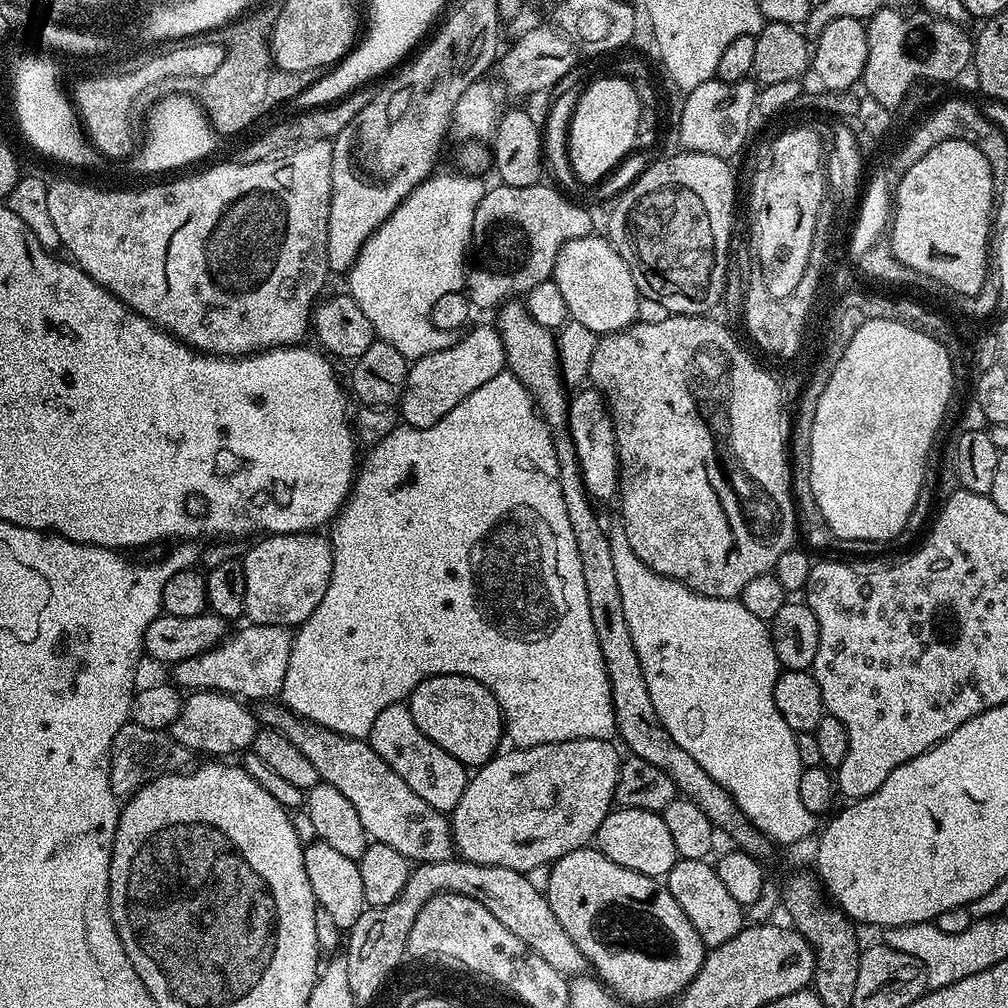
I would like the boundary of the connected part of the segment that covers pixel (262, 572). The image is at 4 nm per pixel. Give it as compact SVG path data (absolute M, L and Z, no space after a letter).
M295 532L278 536L265 535L247 549L242 557L246 574L244 616L253 624L282 626L289 630L306 622L332 577L332 546L327 535Z

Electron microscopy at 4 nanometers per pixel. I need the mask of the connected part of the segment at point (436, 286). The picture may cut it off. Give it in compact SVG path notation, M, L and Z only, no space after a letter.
M437 170L421 182L407 198L395 208L384 225L369 238L356 256L356 261L346 273L347 291L362 306L362 314L370 318L377 337L384 340L398 354L408 361L417 360L426 354L434 354L439 349L446 350L446 338L440 338L438 330L430 322L430 310L442 294L458 292L464 288L466 257L472 243L474 226L474 209L482 202L486 184L476 174L465 174L463 171L443 172Z

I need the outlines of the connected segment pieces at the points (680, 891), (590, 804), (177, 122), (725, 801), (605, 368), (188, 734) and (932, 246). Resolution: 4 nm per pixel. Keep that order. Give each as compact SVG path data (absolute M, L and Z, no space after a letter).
M677 859L676 865L668 871L666 886L670 894L674 894L674 902L682 906L682 914L690 918L690 926L698 930L698 938L702 938L705 949L711 950L722 946L722 942L730 942L734 934L745 928L745 905L730 895L722 878L718 878L715 867L708 860Z
M582 738L581 740L567 740L566 742L554 742L553 744L539 744L533 748L513 747L512 752L501 751L499 754L480 765L471 773L466 790L462 798L458 798L458 806L450 814L452 825L452 846L458 853L459 859L469 860L474 864L485 864L486 866L506 866L506 870L518 870L527 874L535 868L551 866L561 860L566 854L570 854L579 848L587 848L595 841L598 826L613 811L616 799L616 783L622 763L622 756L616 753L611 739L595 740L594 738Z
M174 94L156 103L150 110L144 141L140 144L140 156L134 160L134 168L144 176L170 172L208 157L216 148L219 135L199 103L190 95Z
M512 298L501 303L495 313L494 327L496 333L502 338L504 347L504 363L507 371L522 382L522 386L532 397L532 403L536 406L536 415L544 421L544 425L551 430L552 449L556 452L558 470L560 471L560 489L564 499L564 513L568 515L567 527L572 528L572 536L578 565L580 564L580 576L582 587L586 590L586 603L590 606L590 622L594 622L594 634L598 638L598 646L602 650L604 665L608 671L608 681L612 687L612 709L616 715L616 732L624 739L624 744L631 755L650 762L650 766L658 766L670 782L674 782L677 793L681 797L693 800L694 803L710 818L713 829L725 832L733 840L735 847L741 852L760 858L763 852L770 847L770 841L764 833L758 831L752 821L745 818L732 795L662 726L654 706L650 702L650 692L646 686L644 671L640 665L638 654L634 650L634 644L630 638L630 626L626 622L626 612L622 610L622 594L618 590L618 578L614 574L614 558L612 557L612 545L609 533L604 533L604 528L596 518L592 510L594 501L589 496L586 486L582 482L582 470L576 461L576 451L572 436L568 433L568 401L564 396L566 385L560 374L560 352L556 349L557 337L546 326L540 326L527 312L527 306L519 299Z
M669 314L658 322L637 322L617 332L603 333L597 339L594 354L590 358L588 380L591 387L604 397L608 412L612 415L616 453L620 459L618 501L620 500L620 516L624 519L622 535L630 542L630 550L634 550L634 554L642 558L642 562L646 562L646 566L650 566L650 570L654 570L659 576L677 580L699 596L730 600L739 597L746 582L758 578L758 574L772 572L778 558L782 558L782 554L786 554L786 550L797 543L796 502L792 495L790 430L785 425L783 412L780 412L776 386L769 379L770 376L757 371L755 364L749 364L744 359L741 351L745 345L732 337L732 332L726 325L708 319L712 318L707 315Z
M196 690L185 699L184 708L178 714L178 718L172 724L170 734L182 746L186 746L189 753L205 752L208 758L232 758L237 754L243 753L245 750L251 749L252 739L255 738L258 731L258 716L255 711L252 712L248 708L249 705L243 699L235 696L229 696L226 692L218 692L215 690Z
M947 140L934 146L926 158L918 158L898 185L890 223L890 245L894 255L921 277L937 280L942 287L957 292L960 298L971 298L978 294L990 275L988 227L991 224L994 224L994 189L986 154L970 146L970 142Z

